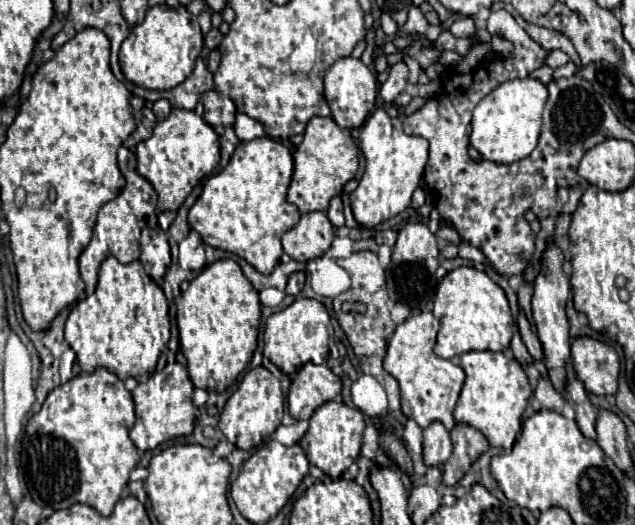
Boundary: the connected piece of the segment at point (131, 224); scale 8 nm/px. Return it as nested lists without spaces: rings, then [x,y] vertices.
[[[122,146],[118,150],[118,166],[120,166],[120,170],[126,178],[126,186],[114,200],[106,202],[100,208],[98,220],[96,220],[96,226],[94,226],[94,236],[92,236],[90,244],[86,246],[86,250],[80,256],[80,274],[82,274],[82,280],[86,284],[86,294],[92,294],[94,288],[96,288],[98,268],[100,268],[104,258],[114,256],[122,264],[138,260],[138,256],[140,256],[140,242],[138,242],[140,240],[140,230],[144,226],[148,226],[148,228],[158,226],[158,220],[156,220],[158,196],[156,196],[156,190],[150,186],[150,182],[136,172],[136,154]]]

